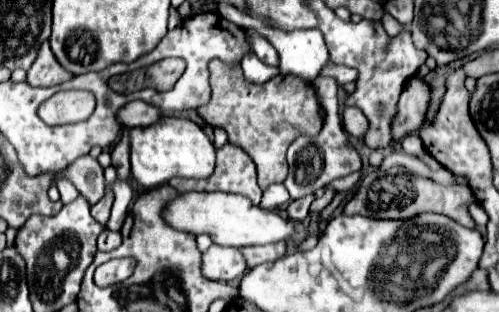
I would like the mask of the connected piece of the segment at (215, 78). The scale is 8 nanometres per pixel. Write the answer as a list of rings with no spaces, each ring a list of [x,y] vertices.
[[[218,59],[208,63],[208,71],[212,97],[208,105],[198,109],[198,115],[212,127],[224,127],[228,141],[240,145],[254,159],[260,189],[266,189],[272,183],[282,183],[288,175],[286,149],[292,139],[298,135],[316,135],[322,127],[314,87],[294,75],[278,75],[264,85],[256,85],[244,79],[238,65],[226,65]]]

